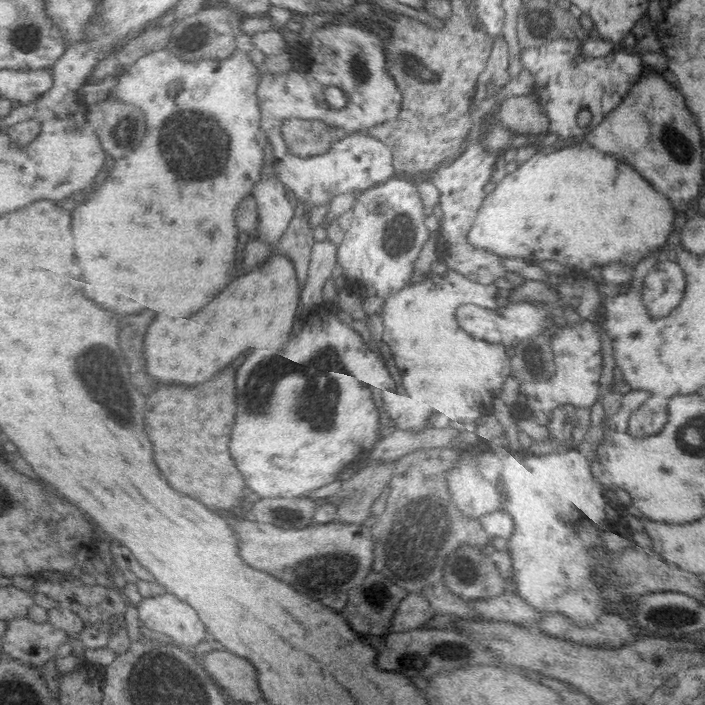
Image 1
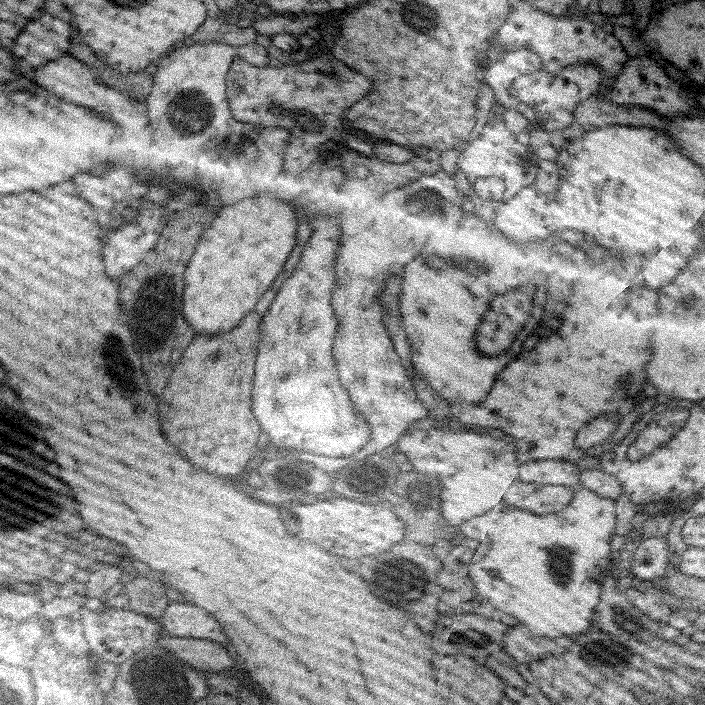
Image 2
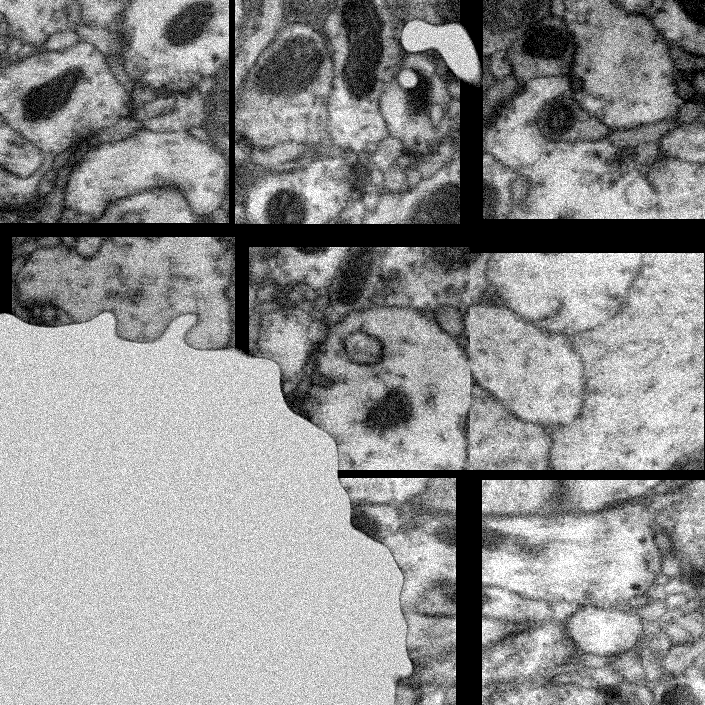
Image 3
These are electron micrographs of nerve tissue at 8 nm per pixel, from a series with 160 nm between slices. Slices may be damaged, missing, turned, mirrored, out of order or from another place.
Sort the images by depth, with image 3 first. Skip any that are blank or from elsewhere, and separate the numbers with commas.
3, 1, 2

